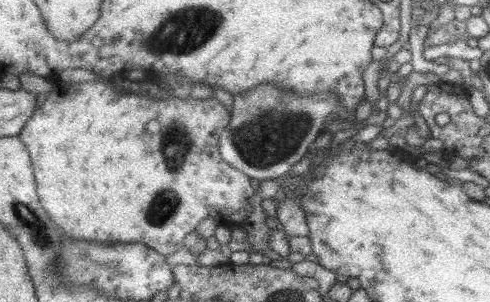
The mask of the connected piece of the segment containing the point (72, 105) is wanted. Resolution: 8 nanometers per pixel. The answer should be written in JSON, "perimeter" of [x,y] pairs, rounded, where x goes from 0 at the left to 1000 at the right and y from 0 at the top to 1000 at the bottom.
{"perimeter":[[[204,258],[202,265],[192,268],[167,268],[165,275],[151,272],[124,272],[124,278],[106,301],[96,311],[96,328],[76,364],[71,364],[65,384],[53,401],[49,411],[49,427],[39,440],[41,467],[53,483],[55,500],[59,503],[59,523],[63,526],[63,543],[67,550],[67,579],[71,589],[71,606],[76,609],[76,649],[82,669],[86,669],[86,689],[94,695],[94,709],[114,735],[114,748],[135,775],[135,781],[143,781],[143,788],[151,788],[151,795],[184,795],[184,801],[208,801],[208,808],[224,808],[224,805],[286,805],[290,811],[298,811],[300,818],[312,821],[322,841],[331,841],[331,848],[341,851],[343,841],[355,841],[359,828],[373,821],[376,815],[376,785],[380,775],[388,775],[392,765],[400,762],[408,732],[431,722],[441,728],[447,738],[457,735],[467,722],[473,705],[482,705],[486,699],[494,699],[494,692],[508,692],[510,702],[516,702],[516,692],[510,682],[510,669],[520,659],[520,626],[510,609],[510,589],[488,570],[482,556],[473,556],[461,543],[461,536],[453,533],[451,513],[447,510],[447,454],[449,440],[459,434],[461,414],[465,414],[465,401],[469,401],[471,374],[465,368],[465,358],[457,351],[457,344],[445,328],[394,328],[392,321],[382,321],[380,328],[367,328],[363,321],[335,325],[327,331],[314,331],[314,321],[306,325],[304,318],[288,318],[286,311],[276,308],[273,301],[265,301],[265,311],[259,301],[247,301],[245,291],[231,291],[220,285],[214,275],[214,265]]]}

